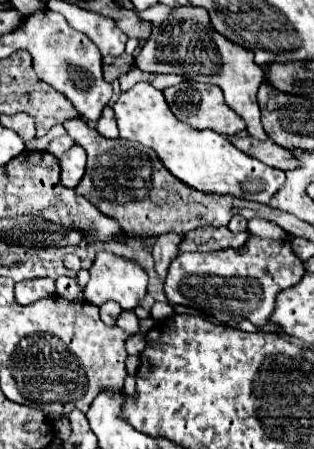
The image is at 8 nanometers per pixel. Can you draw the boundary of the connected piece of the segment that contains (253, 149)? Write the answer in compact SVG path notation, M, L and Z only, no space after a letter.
M231 137L231 143L249 157L263 161L269 167L277 167L283 171L297 169L297 159L291 155L291 151L281 149L281 145L273 141L257 141L253 137Z

